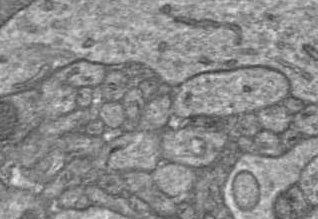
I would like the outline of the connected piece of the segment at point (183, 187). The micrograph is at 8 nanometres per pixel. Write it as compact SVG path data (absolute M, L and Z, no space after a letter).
M162 162L151 175L159 190L175 200L193 190L198 179L197 170L173 162Z

